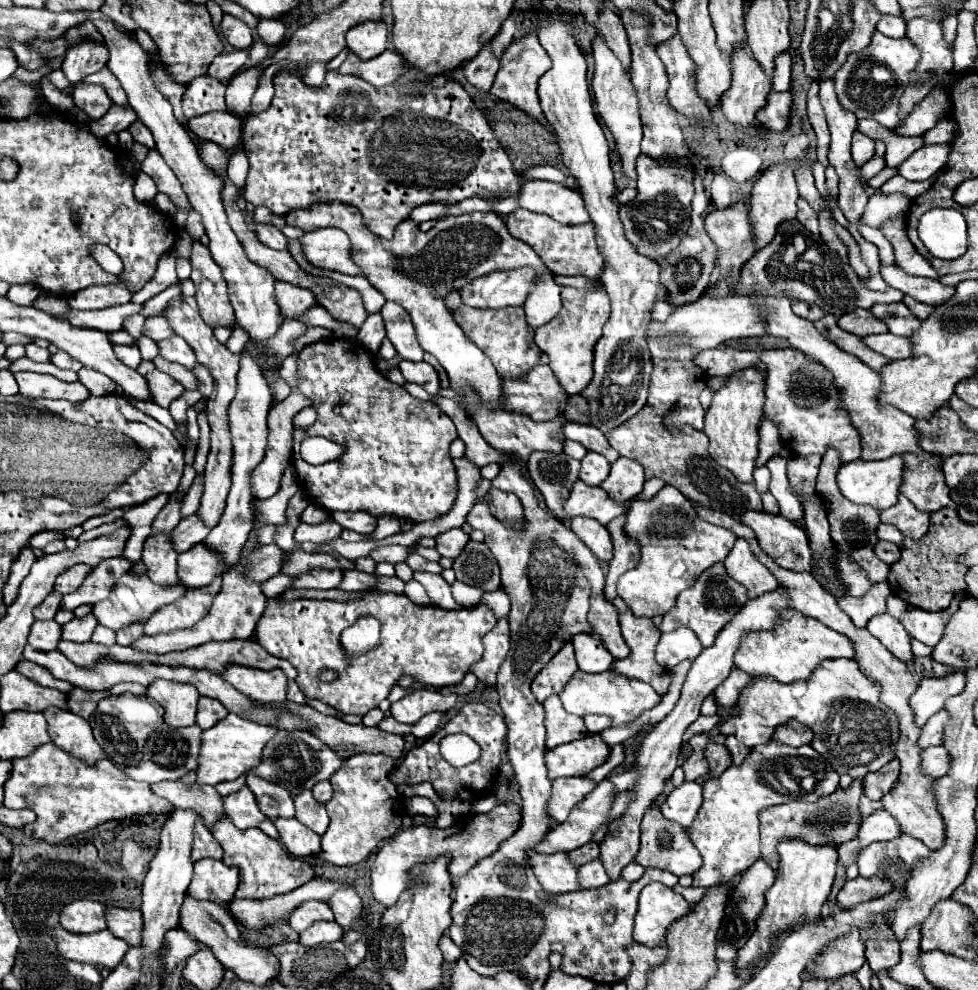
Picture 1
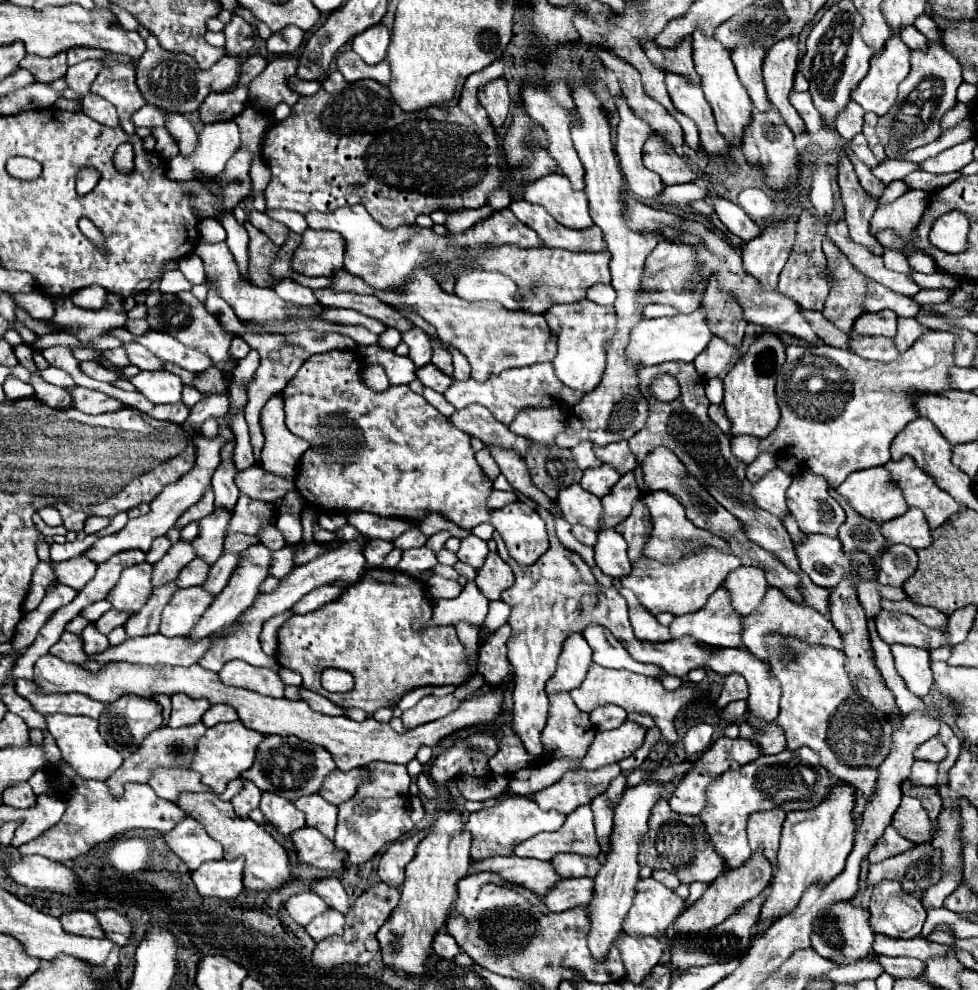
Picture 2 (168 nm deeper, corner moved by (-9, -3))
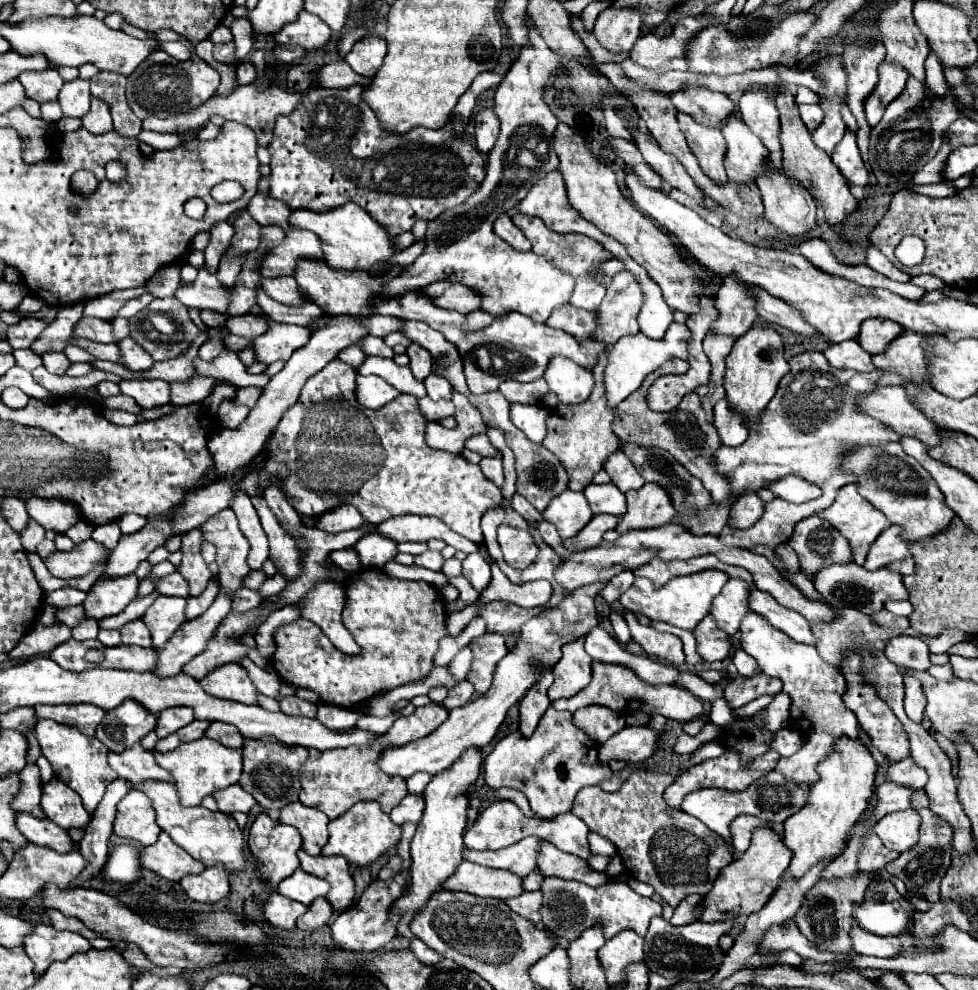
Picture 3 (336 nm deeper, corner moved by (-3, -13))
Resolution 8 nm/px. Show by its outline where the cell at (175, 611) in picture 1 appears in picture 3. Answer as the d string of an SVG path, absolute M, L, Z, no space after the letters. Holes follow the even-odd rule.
M159 595L155 605L147 609L147 613L143 615L143 621L147 623L153 635L155 647L165 645L175 635L175 631L185 623L185 605L187 605L187 599L183 597Z

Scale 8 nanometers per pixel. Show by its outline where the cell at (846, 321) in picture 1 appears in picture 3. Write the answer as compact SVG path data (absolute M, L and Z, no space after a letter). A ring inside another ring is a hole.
M867 319L861 325L859 331L859 345L863 345L863 349L867 349L867 353L875 355L881 353L899 333L901 333L901 325L887 321L887 319Z

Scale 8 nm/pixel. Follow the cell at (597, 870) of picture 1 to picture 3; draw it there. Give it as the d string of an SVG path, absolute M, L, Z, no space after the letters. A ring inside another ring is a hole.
M531 891L531 893L521 893L521 897L513 897L513 899L507 899L505 901L517 915L533 921L533 923L539 923L541 915L541 907L543 907L543 895L539 891Z

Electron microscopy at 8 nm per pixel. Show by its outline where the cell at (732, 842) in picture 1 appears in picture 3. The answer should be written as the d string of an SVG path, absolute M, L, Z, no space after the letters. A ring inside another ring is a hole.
M771 771L759 779L759 789L757 783L751 783L743 791L727 791L727 789L699 789L695 793L689 793L683 801L683 811L697 817L701 823L705 823L713 833L717 833L725 845L731 845L731 831L729 825L735 817L739 815L755 815L759 819L767 821L777 821L783 823L785 817L795 815L803 805L807 803L807 791L803 791L803 785L795 785L795 781L787 781L777 771Z

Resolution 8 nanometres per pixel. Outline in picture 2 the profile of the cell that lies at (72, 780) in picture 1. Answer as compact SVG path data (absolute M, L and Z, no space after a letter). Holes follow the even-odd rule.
M61 761L59 767L55 769L55 787L69 799L69 807L67 807L61 823L53 825L43 835L39 835L33 841L19 847L21 857L37 853L51 861L75 861L79 855L89 853L89 849L93 849L95 845L111 841L113 837L117 837L125 831L153 829L159 833L167 833L177 823L181 823L181 819L185 819L185 813L177 805L157 797L149 785L127 783L125 795L121 799L109 799L109 791L95 789L93 781L73 775L73 769L69 769L69 765L65 761Z

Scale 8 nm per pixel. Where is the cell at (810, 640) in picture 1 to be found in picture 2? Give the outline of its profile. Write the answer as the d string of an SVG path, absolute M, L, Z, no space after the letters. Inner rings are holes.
M769 585L769 591L765 593L765 599L757 607L757 611L753 611L753 615L743 617L743 643L749 651L753 651L753 655L757 655L763 661L769 659L769 653L765 651L765 645L763 645L763 639L769 633L781 633L787 639L801 639L807 643L821 643L821 645L841 649L841 635L837 633L829 617L813 611L811 607L803 607L793 603L791 599L785 599L783 591L777 591L777 587L771 587L771 585Z

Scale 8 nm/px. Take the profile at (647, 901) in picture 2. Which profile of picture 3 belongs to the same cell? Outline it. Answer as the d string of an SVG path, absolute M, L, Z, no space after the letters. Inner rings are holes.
M547 877L543 887L543 925L547 929L551 929L557 937L573 941L575 937L579 937L579 933L583 929L587 929L589 925L593 925L595 921L599 921L603 925L603 935L607 939L615 937L617 933L631 929L635 933L639 933L641 937L645 935L651 917L661 917L661 903L651 899L651 897L643 897L637 895L627 883L609 883L609 885L601 885L601 887L587 887L585 883L579 881L565 881L565 879L555 879L555 877Z

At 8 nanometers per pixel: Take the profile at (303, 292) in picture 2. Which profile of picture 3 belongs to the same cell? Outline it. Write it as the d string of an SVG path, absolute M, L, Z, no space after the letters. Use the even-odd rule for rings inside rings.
M295 277L263 279L263 291L277 303L283 303L289 307L305 305L305 295L299 291L299 285L295 285Z

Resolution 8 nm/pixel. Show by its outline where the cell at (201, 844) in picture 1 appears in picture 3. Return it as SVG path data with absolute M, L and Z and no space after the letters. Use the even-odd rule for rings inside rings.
M165 831L159 833L155 845L143 849L141 865L175 883L181 881L185 875L201 873L205 869L201 861L191 857L183 847L175 845L175 841L171 841L171 837Z

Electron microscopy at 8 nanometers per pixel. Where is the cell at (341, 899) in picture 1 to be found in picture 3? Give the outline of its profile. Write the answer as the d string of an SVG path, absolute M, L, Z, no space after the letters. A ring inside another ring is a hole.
M295 869L293 875L289 875L287 879L283 879L279 883L279 893L293 901L303 903L303 905L311 905L313 899L327 897L329 885L327 885L327 881L323 881L315 875L309 875L303 869Z

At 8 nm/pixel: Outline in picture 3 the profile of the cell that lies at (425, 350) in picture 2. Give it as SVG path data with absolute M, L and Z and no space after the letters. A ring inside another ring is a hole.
M411 343L411 345L407 347L407 355L409 355L409 359L411 359L409 369L413 371L413 377L419 379L419 381L423 381L423 379L431 373L431 367L433 367L433 357L431 357L431 353L429 353L427 349L423 349L423 347Z

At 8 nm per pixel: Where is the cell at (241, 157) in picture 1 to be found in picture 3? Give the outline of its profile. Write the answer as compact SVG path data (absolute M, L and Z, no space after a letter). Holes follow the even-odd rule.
M217 223L217 225L211 229L211 243L209 243L207 249L205 249L207 269L217 271L219 259L221 259L221 255L227 251L227 247L231 245L233 235L235 235L235 231L233 231L233 225L229 225L229 223Z

